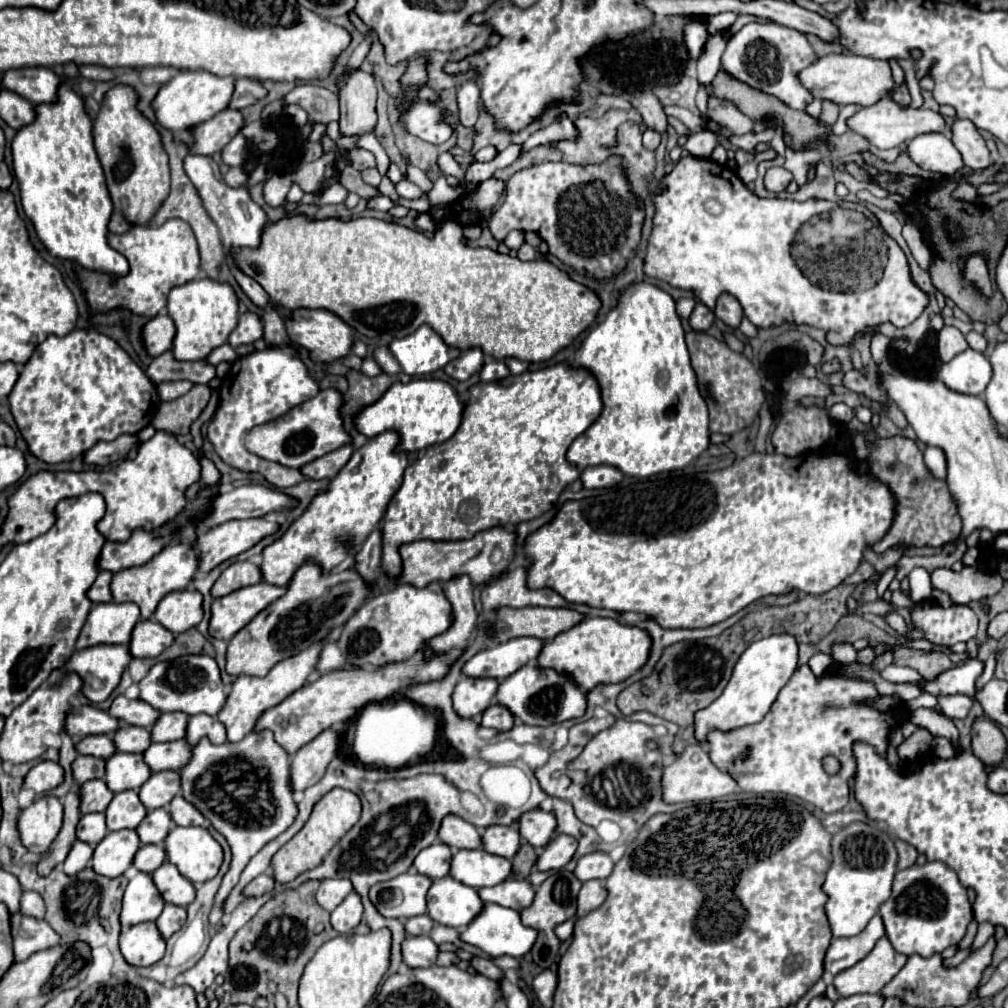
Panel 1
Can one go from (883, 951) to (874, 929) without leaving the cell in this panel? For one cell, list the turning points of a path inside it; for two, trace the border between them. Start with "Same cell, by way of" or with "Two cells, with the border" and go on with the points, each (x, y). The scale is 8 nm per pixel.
Two cells, with the border (834, 976), (861, 961), (863, 957), (866, 957), (871, 952), (875, 943), (881, 937), (886, 936)

